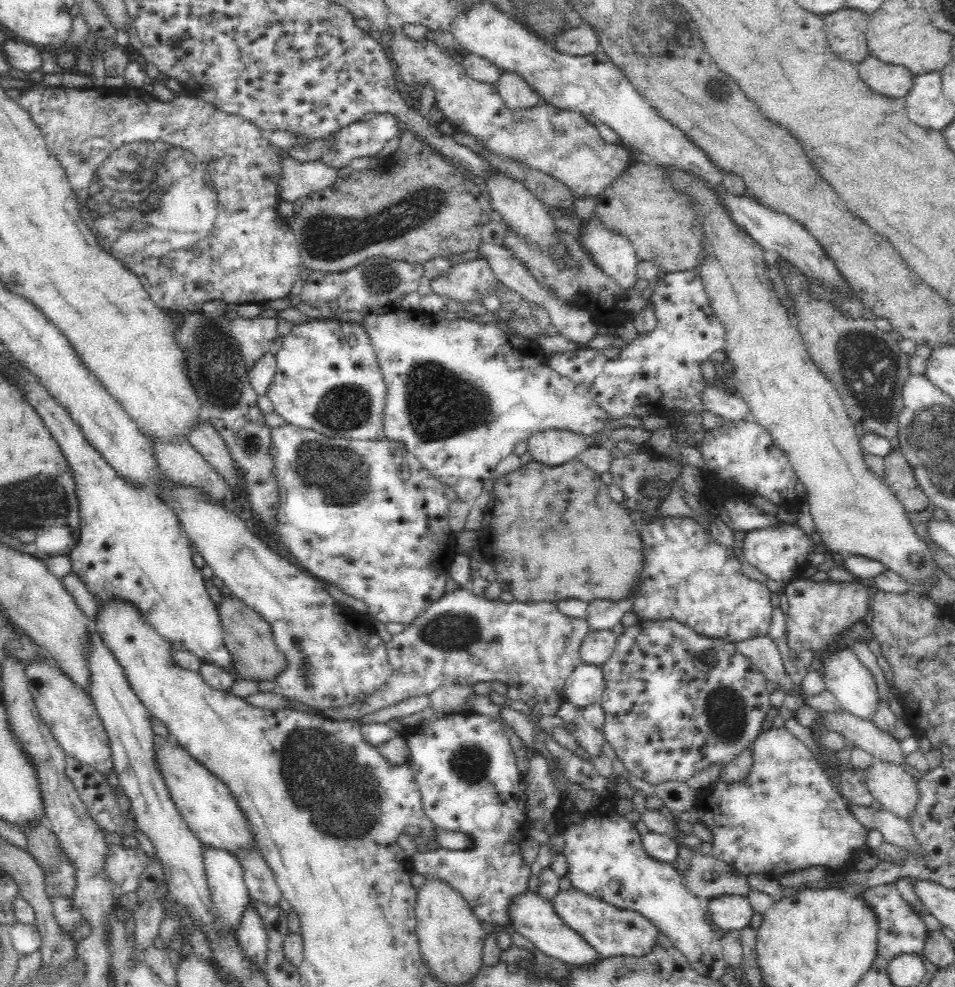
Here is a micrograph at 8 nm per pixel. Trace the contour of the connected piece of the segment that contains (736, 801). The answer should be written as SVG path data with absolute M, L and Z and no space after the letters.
M784 730L761 734L760 738L750 747L753 752L752 768L750 769L750 774L748 774L744 780L741 782L730 782L730 784L718 780L714 782L712 786L702 789L699 793L699 798L696 802L697 806L694 810L700 815L699 820L706 824L708 829L712 831L712 835L714 835L710 845L706 848L711 848L711 852L716 858L729 864L732 868L735 868L738 873L743 875L763 875L768 874L768 872L770 872L770 874L781 875L782 873L804 870L805 868L810 868L812 866L824 866L824 868L827 868L830 873L833 874L840 874L843 871L847 871L852 856L854 856L856 852L864 851L865 849L868 850L867 839L869 830L853 816L852 812L850 812L848 803L842 800L841 795L831 783L824 768L820 766L818 760L812 755L810 749L808 749L797 737Z

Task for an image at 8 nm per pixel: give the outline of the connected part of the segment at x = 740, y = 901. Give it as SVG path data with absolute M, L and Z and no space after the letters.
M736 894L722 895L705 902L707 914L712 917L715 928L733 931L750 924L755 911L747 896Z

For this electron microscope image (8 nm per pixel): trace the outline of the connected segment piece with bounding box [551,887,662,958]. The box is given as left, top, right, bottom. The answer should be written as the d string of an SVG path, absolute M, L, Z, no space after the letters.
M574 887L559 890L555 895L551 904L556 914L603 958L620 955L644 956L652 950L656 935L662 933L655 924L640 913L617 908Z

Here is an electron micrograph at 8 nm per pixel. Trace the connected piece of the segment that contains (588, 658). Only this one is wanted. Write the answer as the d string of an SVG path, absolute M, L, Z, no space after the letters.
M589 630L580 647L580 658L584 664L602 665L612 656L617 636L611 630Z

